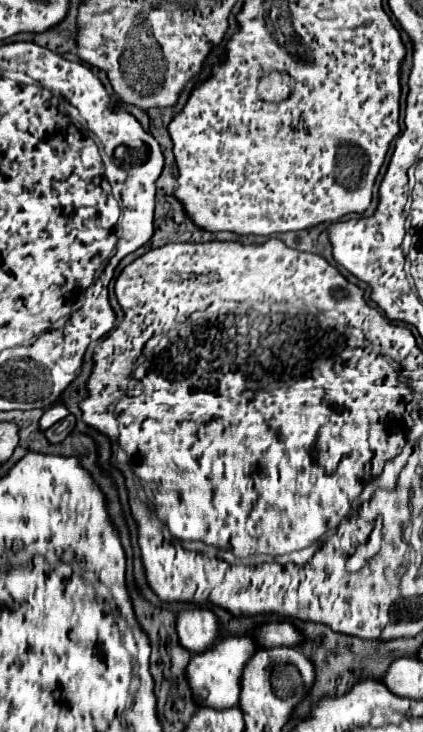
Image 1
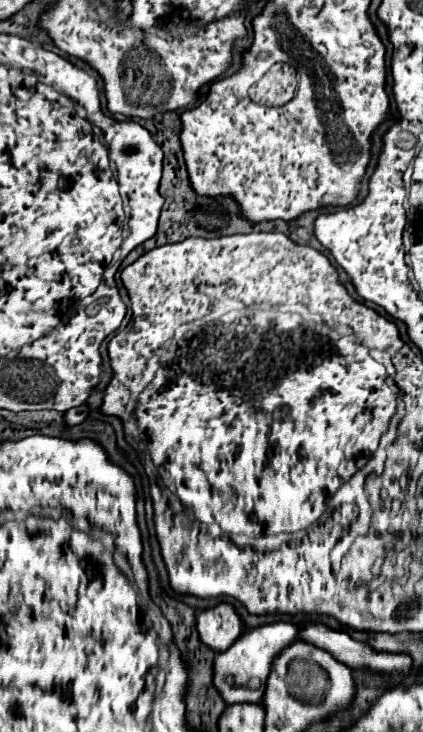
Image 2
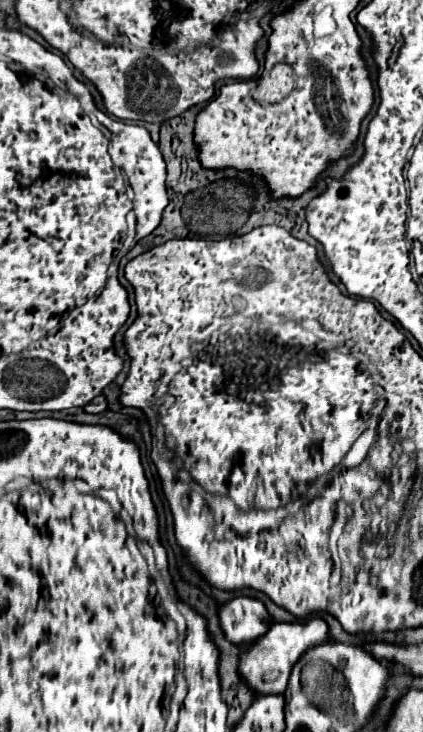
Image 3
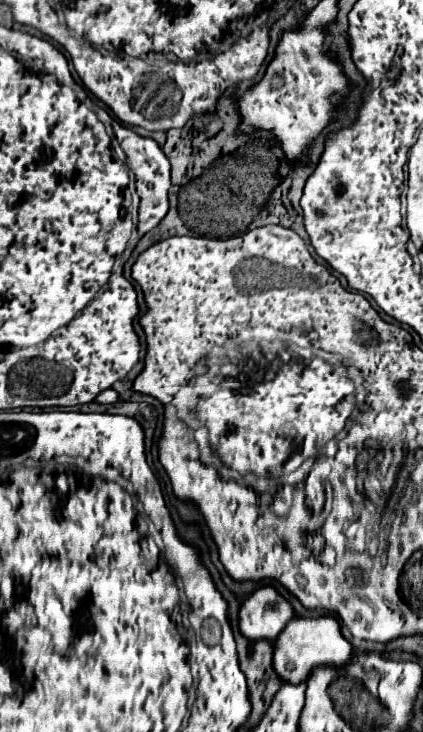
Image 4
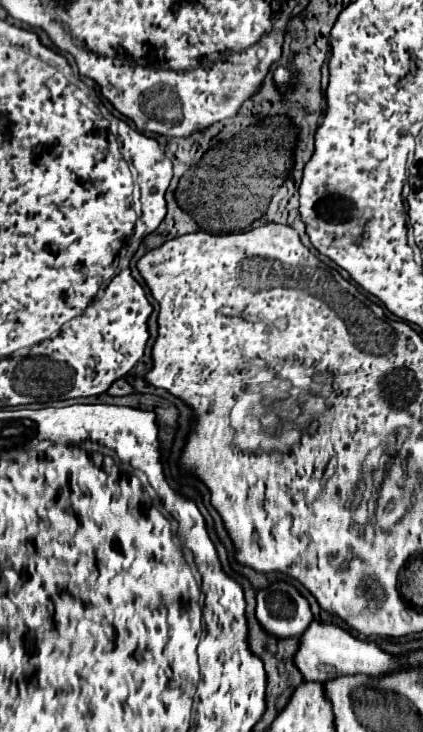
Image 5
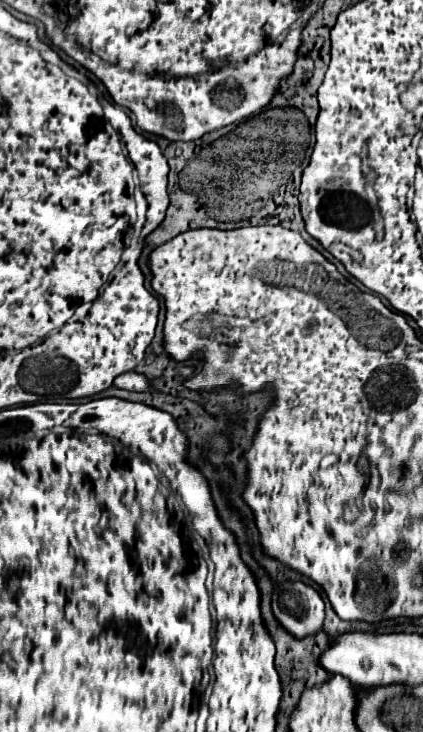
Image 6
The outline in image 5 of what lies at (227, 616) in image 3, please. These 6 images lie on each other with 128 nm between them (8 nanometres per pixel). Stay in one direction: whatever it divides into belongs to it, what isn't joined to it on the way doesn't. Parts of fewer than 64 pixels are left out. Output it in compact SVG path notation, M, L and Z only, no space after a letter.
M272 582L256 594L256 620L272 636L298 638L310 626L312 612L294 586Z

